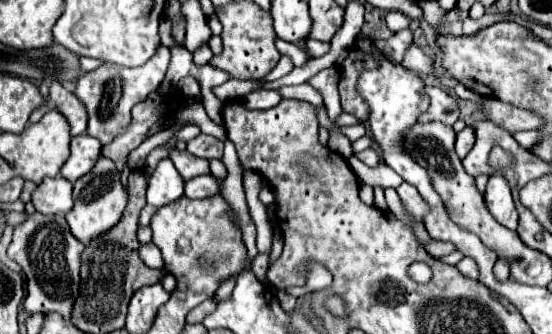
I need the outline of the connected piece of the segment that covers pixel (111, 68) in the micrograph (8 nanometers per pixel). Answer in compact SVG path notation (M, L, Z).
M160 47L156 51L156 55L142 67L130 69L130 67L122 67L122 65L104 63L90 73L82 73L76 79L74 93L88 109L88 131L86 133L100 139L104 145L108 141L112 141L112 137L116 137L116 133L120 133L120 129L124 125L128 125L132 107L160 87L160 83L164 81L168 63L170 63L170 51L168 51L168 47Z

